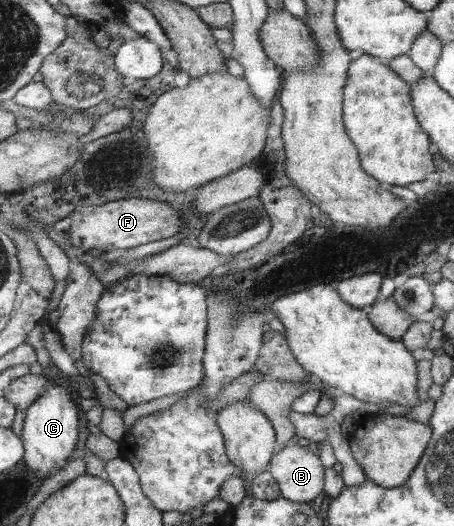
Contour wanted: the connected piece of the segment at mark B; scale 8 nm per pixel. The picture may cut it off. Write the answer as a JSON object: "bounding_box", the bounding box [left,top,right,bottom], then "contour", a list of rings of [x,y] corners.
{"bounding_box":[269,443,325,504],"contour":[[[292,443],[277,451],[269,471],[277,479],[282,496],[296,503],[316,504],[323,491],[325,467],[318,452]]]}

